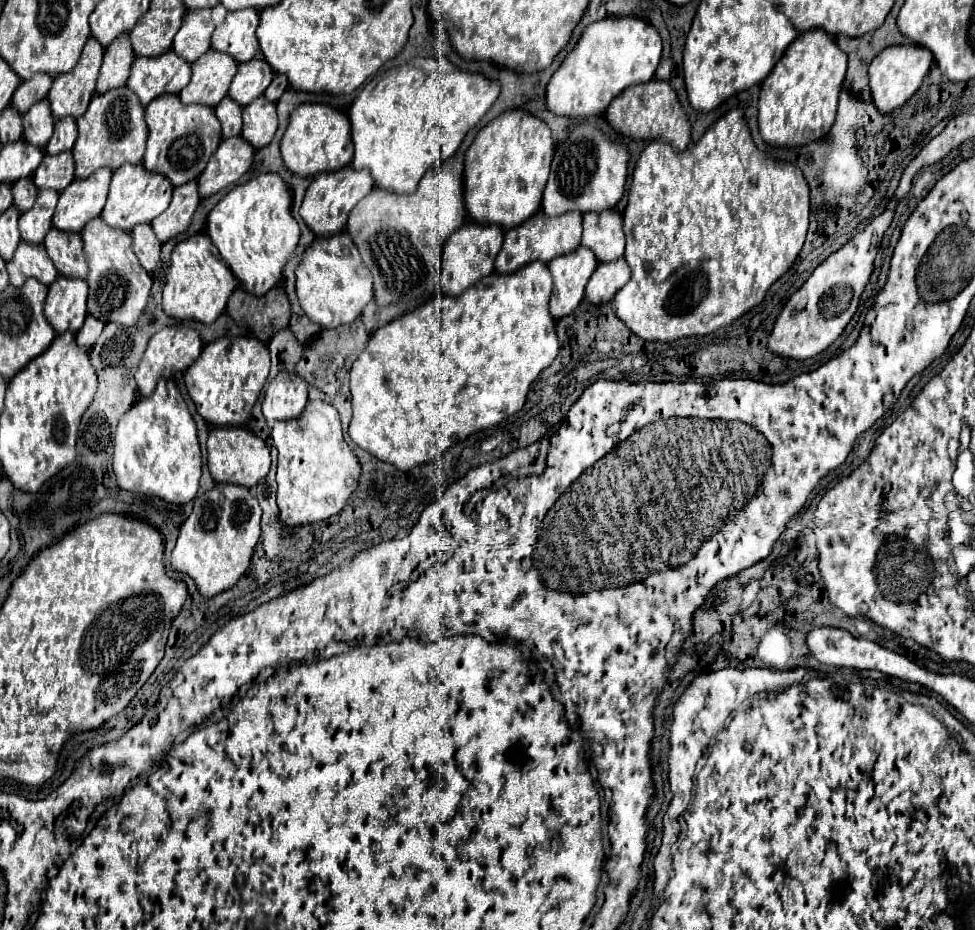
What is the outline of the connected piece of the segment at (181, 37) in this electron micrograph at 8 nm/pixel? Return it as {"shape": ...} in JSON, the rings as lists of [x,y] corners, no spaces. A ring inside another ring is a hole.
{"shape":[[[188,10],[178,34],[174,36],[172,50],[186,62],[194,62],[210,50],[214,28],[216,26],[212,22],[212,10]]]}

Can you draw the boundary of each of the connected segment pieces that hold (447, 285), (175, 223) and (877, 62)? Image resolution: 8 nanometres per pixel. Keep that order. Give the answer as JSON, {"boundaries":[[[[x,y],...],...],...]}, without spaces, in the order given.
{"boundaries":[[[[466,222],[448,238],[443,247],[440,273],[441,291],[446,296],[458,296],[480,278],[494,272],[494,258],[502,246],[504,230],[500,226],[480,226],[480,222]]],[[[196,180],[186,182],[184,186],[176,186],[174,194],[172,194],[170,208],[152,222],[156,236],[162,242],[166,242],[170,238],[178,236],[180,232],[184,232],[190,226],[192,216],[196,214],[200,202],[202,202],[202,198],[198,194]]],[[[898,44],[882,50],[870,64],[868,76],[870,76],[870,90],[872,90],[872,102],[882,114],[892,112],[894,108],[902,106],[922,84],[924,76],[928,74],[932,66],[932,52],[916,46],[916,44]]]]}

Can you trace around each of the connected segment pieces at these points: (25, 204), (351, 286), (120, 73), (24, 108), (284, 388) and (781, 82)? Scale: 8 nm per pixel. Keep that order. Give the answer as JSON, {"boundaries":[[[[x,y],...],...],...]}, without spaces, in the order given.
{"boundaries":[[[[22,178],[20,182],[12,184],[12,194],[14,194],[14,204],[18,206],[20,212],[26,212],[32,208],[38,196],[38,188],[32,178]]],[[[344,230],[334,236],[316,238],[296,266],[296,294],[304,314],[322,328],[338,328],[354,322],[364,306],[374,298],[372,274],[364,266],[352,236]]],[[[120,34],[108,48],[104,54],[104,64],[98,76],[98,84],[96,84],[96,94],[104,94],[112,88],[120,88],[126,84],[128,74],[130,74],[130,66],[134,62],[134,50],[130,44],[128,34]]],[[[34,74],[28,82],[22,82],[16,88],[16,92],[12,96],[12,106],[18,112],[28,112],[32,104],[36,104],[40,98],[46,98],[50,86],[52,86],[50,74]]],[[[280,372],[268,386],[262,412],[268,422],[290,420],[302,414],[308,402],[308,384],[296,372]]],[[[808,30],[788,46],[760,88],[758,126],[772,146],[802,146],[820,140],[834,124],[838,94],[846,74],[844,52],[824,30]]]]}

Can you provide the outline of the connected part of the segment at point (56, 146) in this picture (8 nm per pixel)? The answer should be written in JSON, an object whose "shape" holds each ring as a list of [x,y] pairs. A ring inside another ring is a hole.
{"shape":[[[62,118],[54,124],[54,136],[46,144],[46,154],[60,154],[72,150],[78,136],[76,118]]]}

